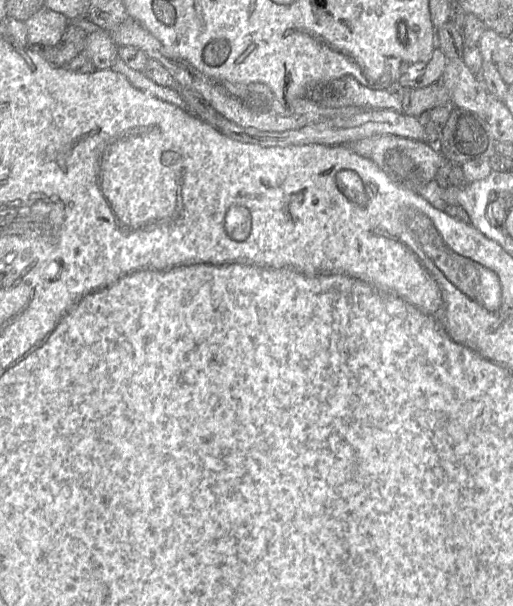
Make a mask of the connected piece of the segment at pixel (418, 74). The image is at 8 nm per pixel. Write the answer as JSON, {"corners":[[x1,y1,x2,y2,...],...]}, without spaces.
{"corners":[[435,47,429,62,410,65,399,78,399,84,410,88,423,88,441,80,447,58]]}

